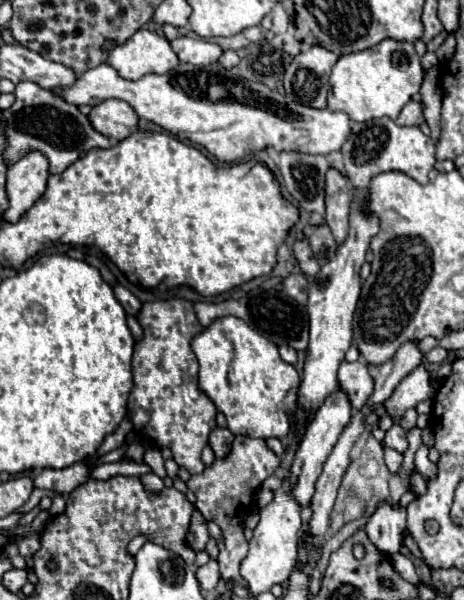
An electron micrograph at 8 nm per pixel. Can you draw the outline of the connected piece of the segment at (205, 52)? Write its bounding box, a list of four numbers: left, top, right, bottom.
[170,36,222,66]

